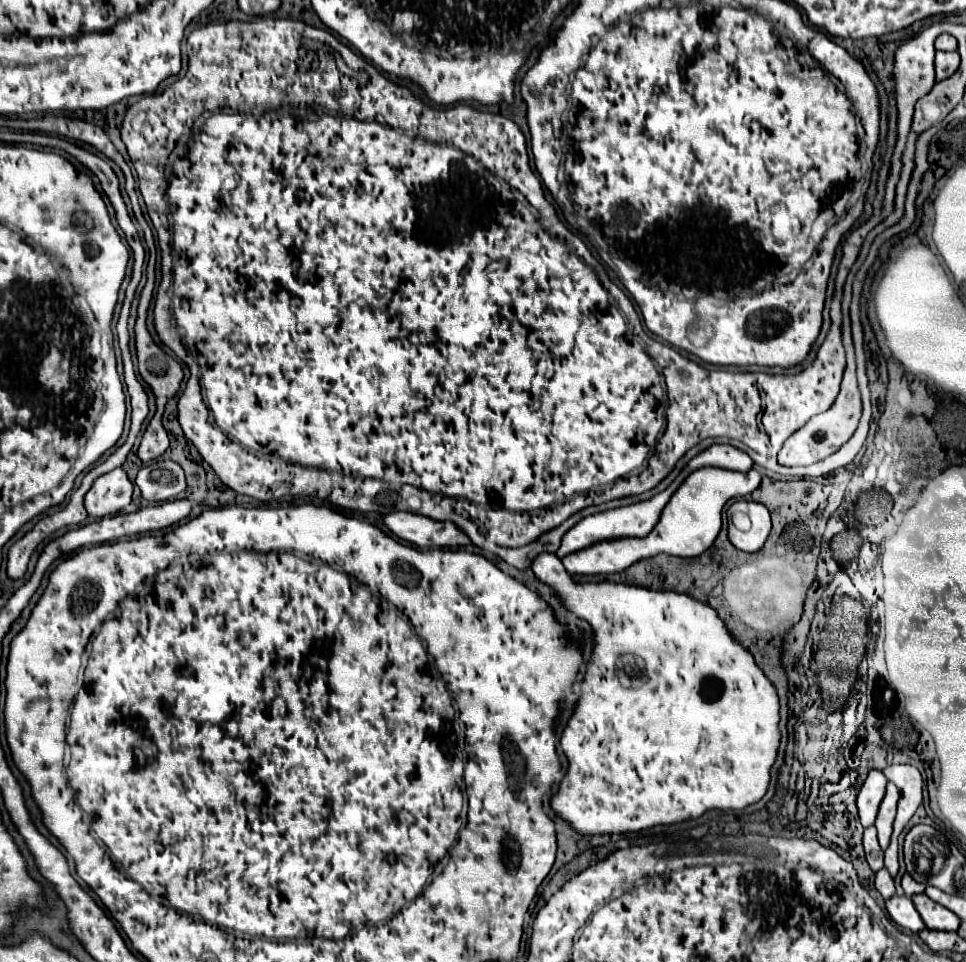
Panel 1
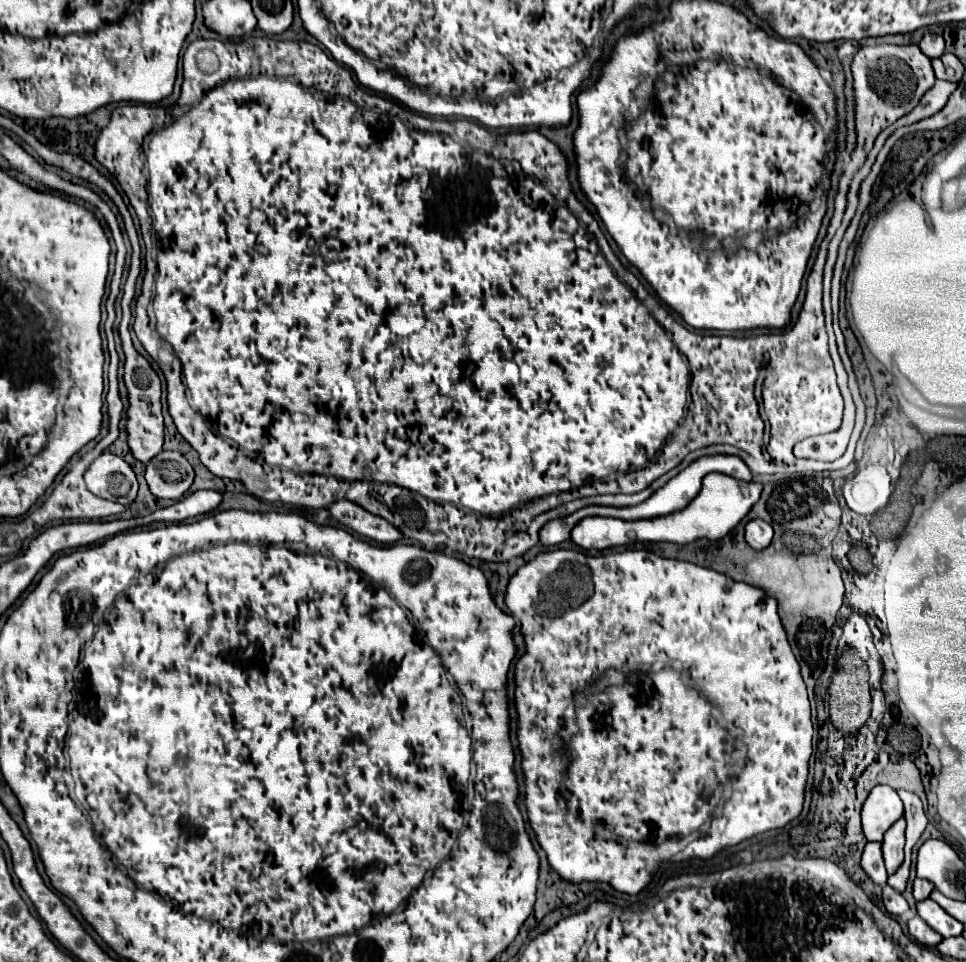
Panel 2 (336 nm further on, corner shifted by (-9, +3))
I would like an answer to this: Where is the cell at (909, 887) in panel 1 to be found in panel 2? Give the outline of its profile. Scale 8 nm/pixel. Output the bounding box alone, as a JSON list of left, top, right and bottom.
[914,878,934,902]

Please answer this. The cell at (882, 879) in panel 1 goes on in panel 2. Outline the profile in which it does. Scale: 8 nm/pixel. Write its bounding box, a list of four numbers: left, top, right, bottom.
[882,886,908,916]

